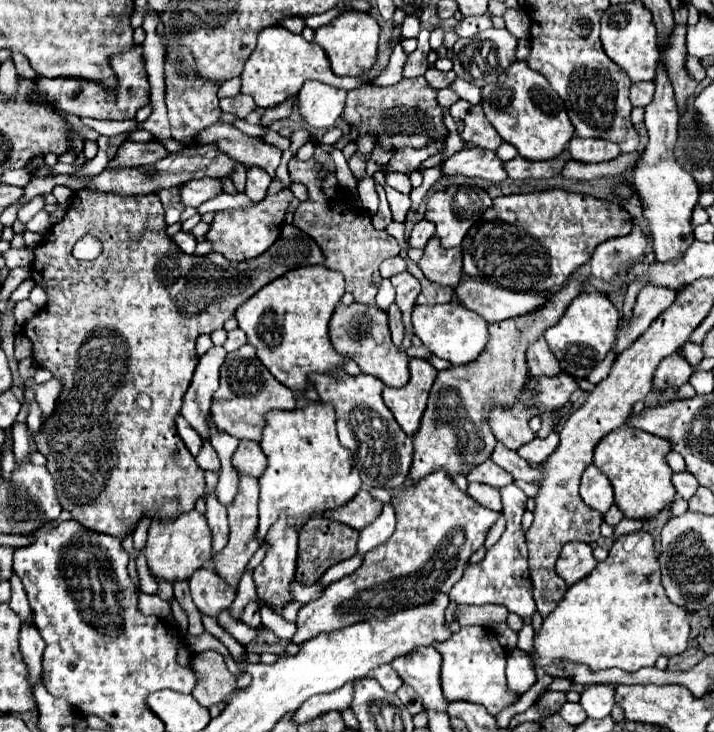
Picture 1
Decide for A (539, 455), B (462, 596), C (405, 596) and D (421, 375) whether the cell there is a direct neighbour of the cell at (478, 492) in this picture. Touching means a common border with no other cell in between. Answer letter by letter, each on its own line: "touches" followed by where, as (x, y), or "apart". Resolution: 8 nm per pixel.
A: apart
B: touches (501, 499)
C: touches (479, 503)
D: apart

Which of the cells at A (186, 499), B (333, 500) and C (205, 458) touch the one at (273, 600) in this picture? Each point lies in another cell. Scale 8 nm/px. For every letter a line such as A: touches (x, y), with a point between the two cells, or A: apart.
A: apart
B: touches (276, 522)
C: apart

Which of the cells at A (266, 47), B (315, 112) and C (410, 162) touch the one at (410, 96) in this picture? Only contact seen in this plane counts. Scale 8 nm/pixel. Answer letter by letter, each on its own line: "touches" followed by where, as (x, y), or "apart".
A: touches (356, 88)
B: touches (345, 104)
C: touches (418, 148)

